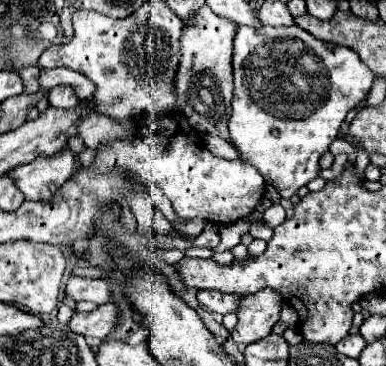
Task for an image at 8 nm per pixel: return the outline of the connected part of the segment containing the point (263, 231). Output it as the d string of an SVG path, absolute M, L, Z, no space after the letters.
M252 212L250 216L248 216L248 220L252 220L252 228L250 228L250 234L254 236L254 238L262 238L262 240L270 240L270 236L272 236L272 228L268 228L268 226L264 226L262 222L260 222L260 212Z

